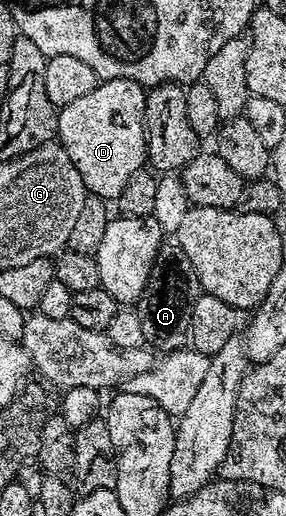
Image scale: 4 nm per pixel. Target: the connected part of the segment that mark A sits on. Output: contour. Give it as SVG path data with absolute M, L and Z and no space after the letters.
M164 242L149 273L145 293L137 304L147 343L156 352L170 353L188 346L191 334L191 307L199 294L199 278L193 269L193 261L185 257L185 249L181 249L174 242Z

